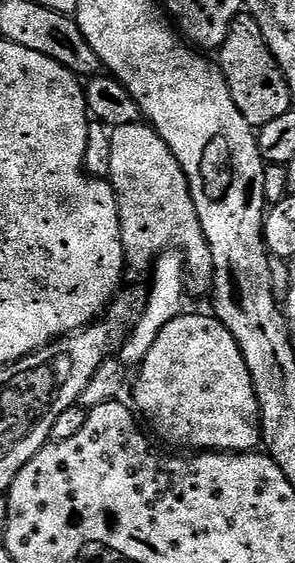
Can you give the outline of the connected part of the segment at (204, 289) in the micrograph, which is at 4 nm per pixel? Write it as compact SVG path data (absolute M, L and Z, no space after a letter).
M136 122L112 127L111 172L108 181L113 187L119 208L119 224L125 261L137 270L152 267L167 250L180 252L185 260L187 290L201 298L213 289L215 260L207 244L207 236L199 224L187 176L175 160L175 152L148 124Z

